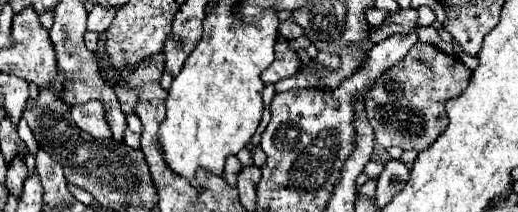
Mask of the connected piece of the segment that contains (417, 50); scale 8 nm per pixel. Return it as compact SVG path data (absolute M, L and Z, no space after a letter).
M417 42L417 46L413 46L413 50L409 50L409 54L401 62L397 62L397 66L393 66L393 70L381 76L381 82L377 82L377 86L373 86L373 90L369 92L369 98L365 98L365 112L375 130L375 140L383 148L399 146L403 150L427 150L449 124L445 102L463 94L469 80L471 70L457 56L449 56L431 44Z

